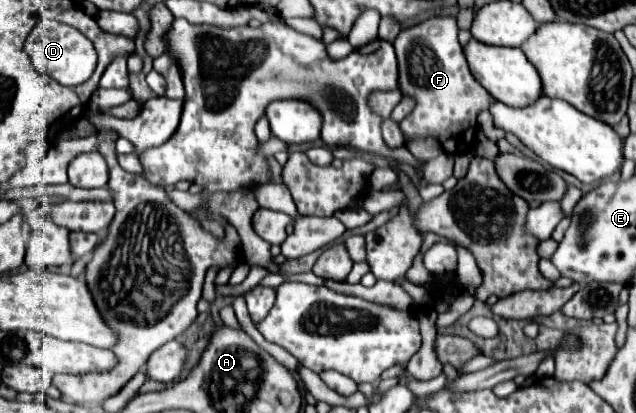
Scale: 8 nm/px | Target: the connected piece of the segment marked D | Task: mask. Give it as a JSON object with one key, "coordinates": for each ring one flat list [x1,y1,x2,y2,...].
{"coordinates":[[40,21,26,37,24,51,38,73,50,75,62,85,80,85,88,81,96,69,96,51,92,41,74,27,64,27,58,31,58,21]]}

